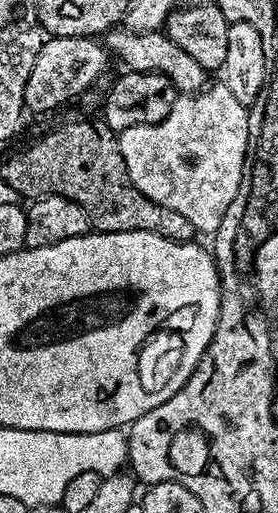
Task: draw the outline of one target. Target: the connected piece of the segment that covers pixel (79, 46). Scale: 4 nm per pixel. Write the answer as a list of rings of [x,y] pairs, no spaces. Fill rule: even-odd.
[[[51,37],[44,42],[37,61],[33,61],[33,70],[29,81],[25,81],[23,106],[28,112],[36,111],[43,115],[46,111],[55,111],[62,103],[83,95],[91,85],[103,75],[107,67],[109,52],[98,38],[85,37]]]

